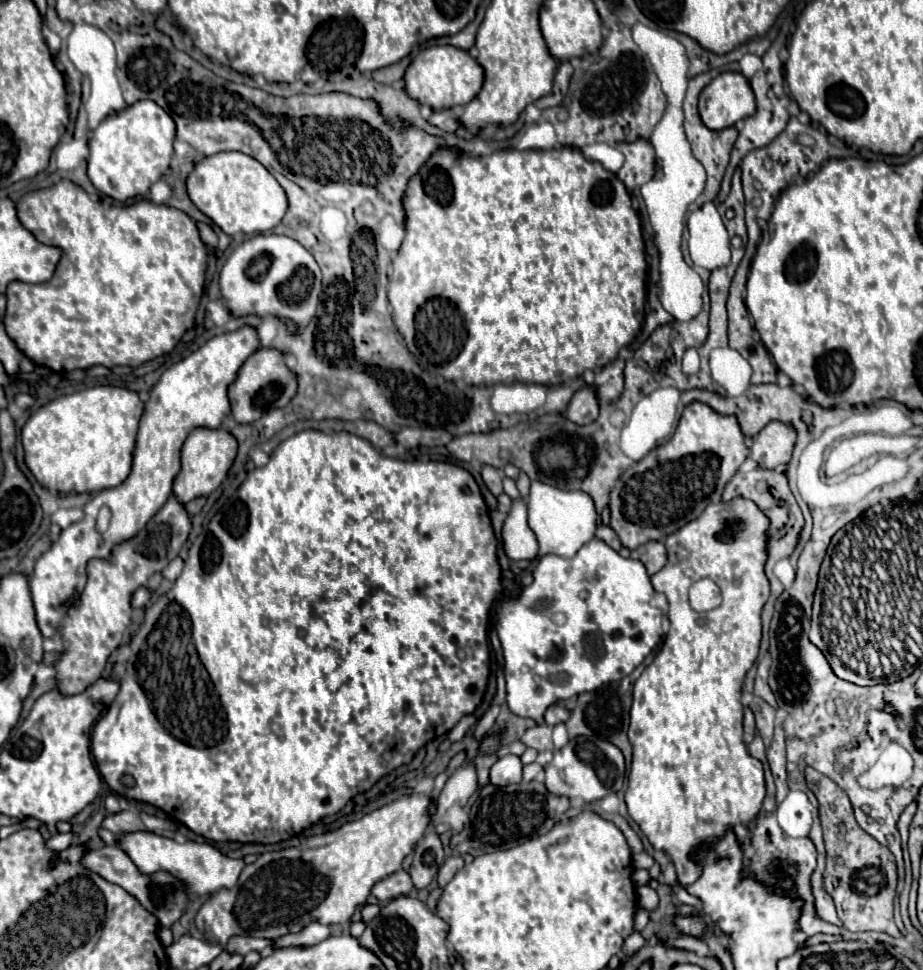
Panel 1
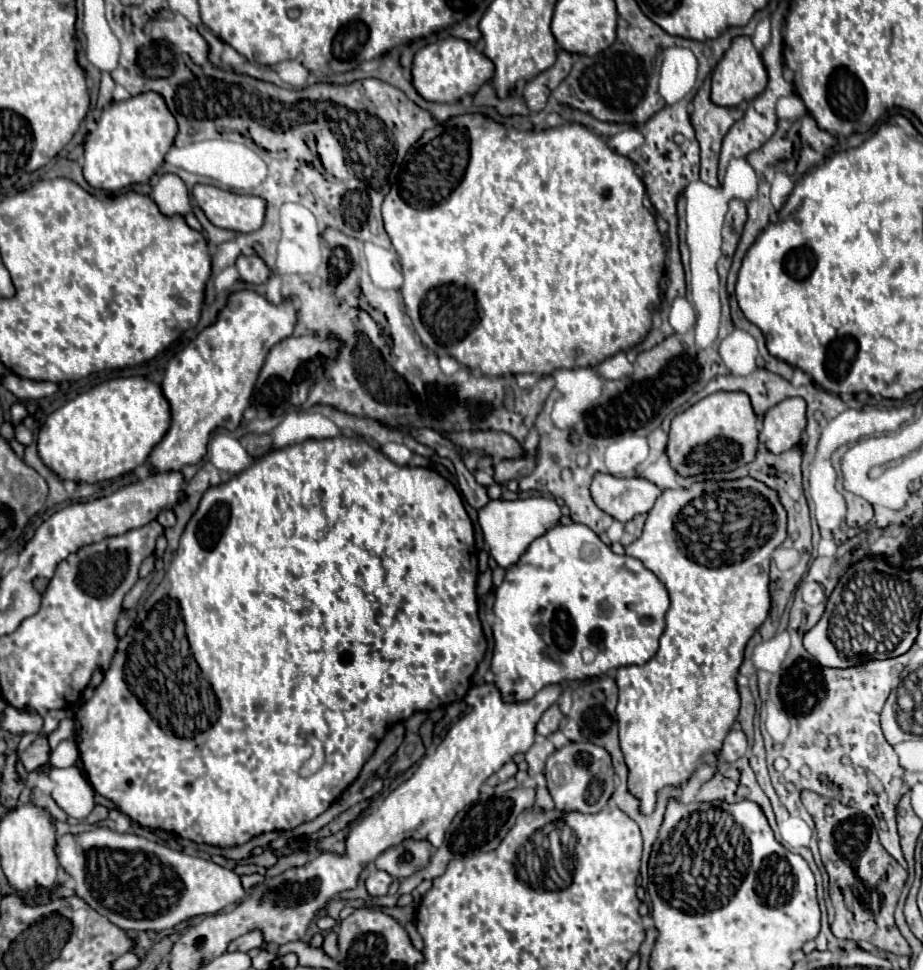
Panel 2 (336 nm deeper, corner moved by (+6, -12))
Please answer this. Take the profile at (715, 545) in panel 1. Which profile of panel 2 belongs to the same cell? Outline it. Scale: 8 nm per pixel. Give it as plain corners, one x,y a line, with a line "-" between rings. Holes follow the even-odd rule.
752,477
736,479
736,481
704,481
704,483
694,483
690,489
670,489
664,491
652,511
648,513
644,533
640,539
636,539
632,545
626,547
626,555
640,559
656,577
666,585
670,593
670,609
666,613
666,631
660,639
660,649
658,653
646,661
644,665
630,665
622,667
616,671
616,683
620,691
616,715
618,715
618,725
620,725
620,747
628,765
628,791
640,801
640,813
650,815
656,809
656,799
658,791
662,787
680,787
684,781
688,781
706,761
704,755
714,753
718,755
722,749
722,741
730,727
734,725
738,711
740,711
740,695
736,689
736,675
744,659
746,643
750,637
760,629
764,619
768,617
770,611
770,593
768,593
768,569
770,569
770,559
772,553
782,541
786,539
786,511
782,509
778,495
772,489
766,489
760,481
754,481

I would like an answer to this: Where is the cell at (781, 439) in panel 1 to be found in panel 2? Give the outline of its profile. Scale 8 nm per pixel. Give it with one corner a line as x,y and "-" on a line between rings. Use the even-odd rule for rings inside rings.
790,397
780,401
764,415
764,427
758,435
760,443
772,453
790,451
800,443
800,435
806,427
806,403
802,397

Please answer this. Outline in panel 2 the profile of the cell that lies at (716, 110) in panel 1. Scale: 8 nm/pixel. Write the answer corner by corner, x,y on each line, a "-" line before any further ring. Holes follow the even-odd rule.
738,37
732,41
732,47
726,51
726,55
720,59
712,73
712,91
710,99
718,107
738,107
744,101
752,101
766,89
766,67
762,65
760,55
756,53
750,37

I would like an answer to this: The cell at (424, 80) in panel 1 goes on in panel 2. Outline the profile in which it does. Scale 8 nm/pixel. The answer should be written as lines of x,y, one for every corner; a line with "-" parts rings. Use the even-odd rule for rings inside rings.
448,37
422,47
412,61
412,85
426,99
434,103
454,103
464,95
476,93
494,75
494,63
478,53
472,43

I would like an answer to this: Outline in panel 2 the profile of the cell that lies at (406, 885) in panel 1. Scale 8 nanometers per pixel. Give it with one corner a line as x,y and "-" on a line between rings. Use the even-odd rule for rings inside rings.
376,869
368,879
366,879
366,889
372,897
380,897
388,893
388,887
392,883
392,875
388,875
386,871

